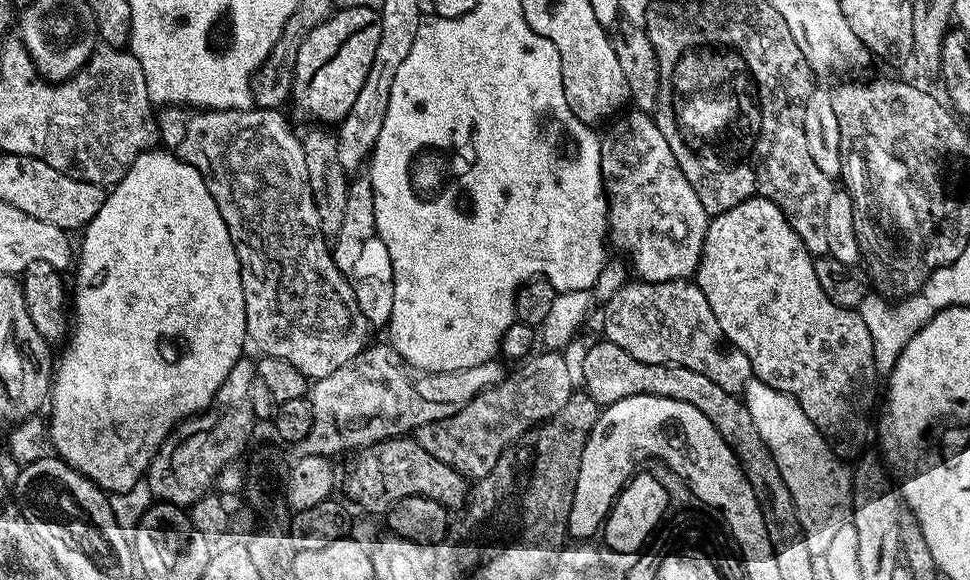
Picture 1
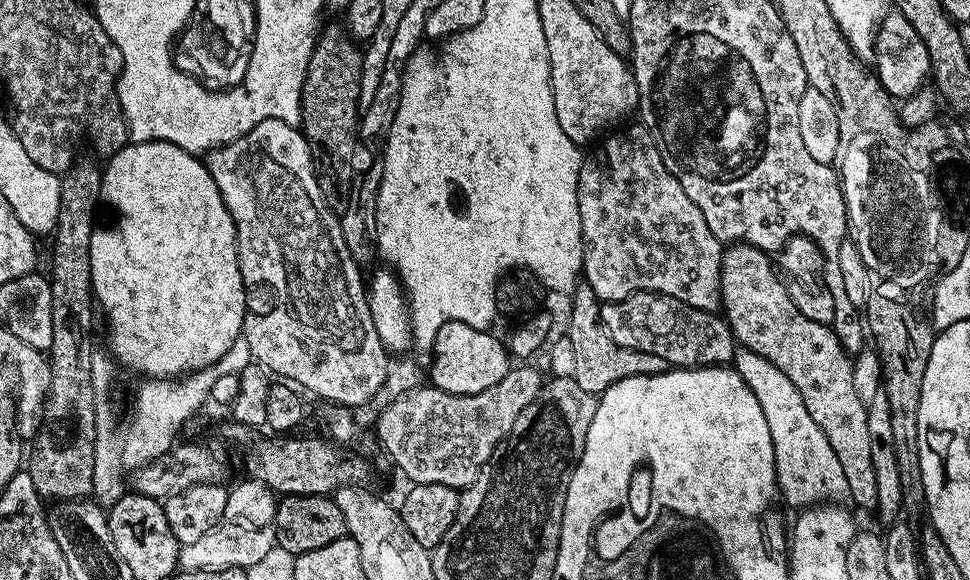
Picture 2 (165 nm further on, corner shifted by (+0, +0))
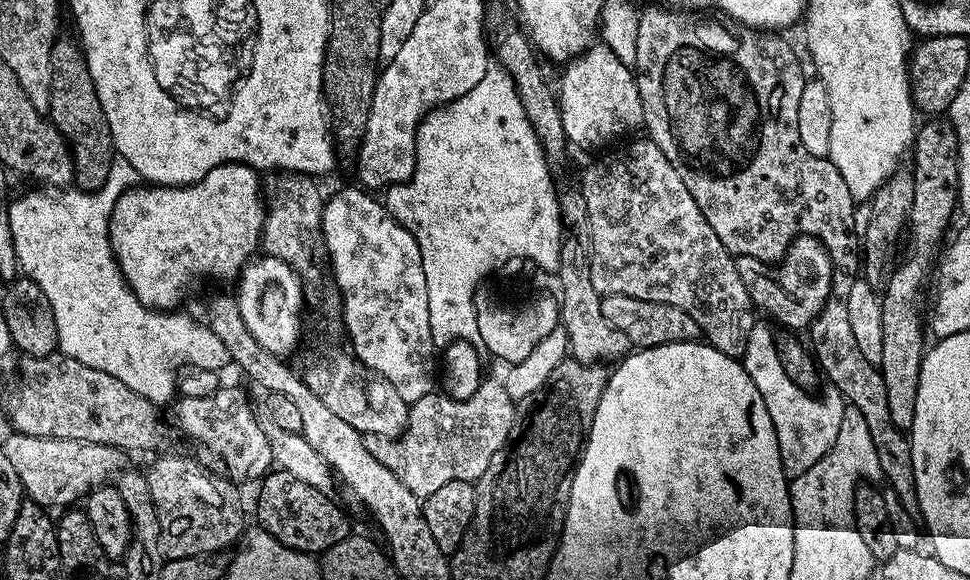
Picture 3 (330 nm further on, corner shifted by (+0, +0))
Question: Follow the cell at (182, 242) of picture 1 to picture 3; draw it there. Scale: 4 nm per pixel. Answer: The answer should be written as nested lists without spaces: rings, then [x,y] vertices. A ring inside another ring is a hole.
[[[223,164],[210,168],[196,184],[182,188],[135,186],[121,194],[109,218],[109,240],[133,294],[148,308],[172,310],[195,280],[235,281],[255,253],[252,251],[262,244],[266,200],[262,192],[260,196],[260,176],[248,164]]]

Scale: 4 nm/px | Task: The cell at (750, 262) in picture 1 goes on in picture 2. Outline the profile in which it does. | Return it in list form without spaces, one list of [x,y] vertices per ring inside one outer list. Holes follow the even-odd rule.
[[[743,242],[733,243],[723,249],[720,257],[720,308],[723,319],[731,330],[735,343],[741,349],[766,358],[776,367],[777,373],[783,379],[791,382],[792,387],[800,395],[810,418],[818,422],[818,430],[826,434],[826,442],[830,442],[830,446],[834,446],[834,454],[838,454],[842,474],[846,474],[848,483],[847,499],[853,500],[860,508],[875,509],[874,464],[870,450],[870,433],[866,426],[868,406],[865,400],[856,396],[856,366],[853,357],[844,349],[829,325],[811,321],[799,312],[789,292],[789,285],[780,281],[781,273],[773,258],[771,260],[768,255],[765,249]]]

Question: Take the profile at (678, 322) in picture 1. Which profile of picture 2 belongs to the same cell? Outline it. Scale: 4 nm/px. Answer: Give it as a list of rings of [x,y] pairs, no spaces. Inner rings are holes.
[[[635,292],[625,300],[601,303],[600,321],[618,346],[654,354],[670,366],[728,366],[734,360],[734,337],[719,315],[703,312],[666,294]]]

